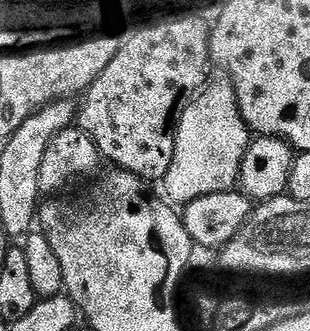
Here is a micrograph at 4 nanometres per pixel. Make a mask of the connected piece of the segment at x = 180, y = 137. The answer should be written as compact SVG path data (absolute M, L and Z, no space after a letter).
M209 83L179 113L174 127L176 130L174 158L170 162L170 170L162 181L165 192L163 195L173 205L183 206L194 202L194 198L227 192L237 187L240 167L250 143L250 133L238 110L238 98L231 84Z

